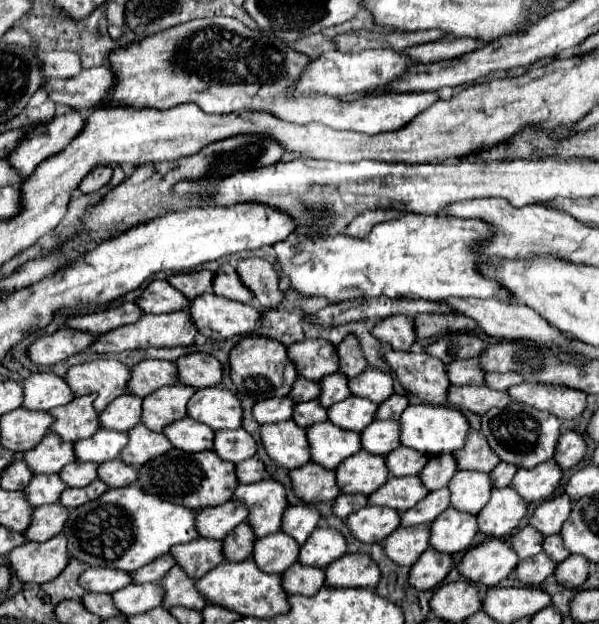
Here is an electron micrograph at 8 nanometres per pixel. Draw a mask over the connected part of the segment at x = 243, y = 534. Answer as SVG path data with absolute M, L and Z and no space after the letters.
M247 522L239 524L237 528L233 528L233 532L229 532L223 538L223 556L227 562L241 562L245 558L251 556L253 550L253 530L247 526Z

